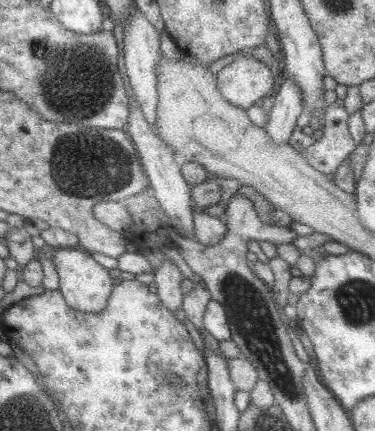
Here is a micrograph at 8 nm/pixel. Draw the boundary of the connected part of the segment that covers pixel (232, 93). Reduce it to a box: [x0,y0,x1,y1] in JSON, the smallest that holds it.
[216,52,281,111]

